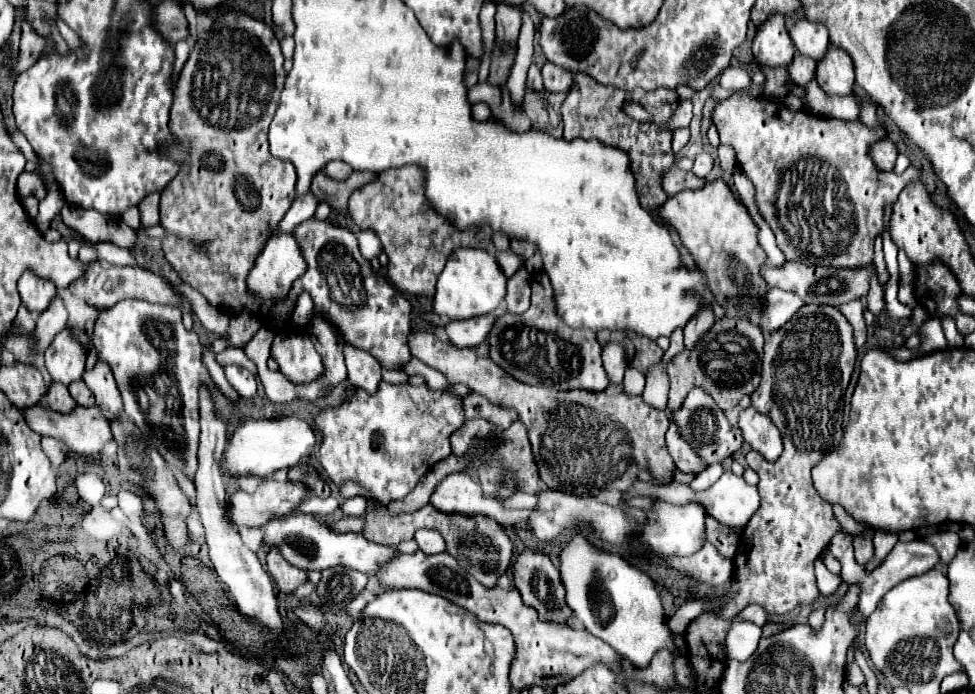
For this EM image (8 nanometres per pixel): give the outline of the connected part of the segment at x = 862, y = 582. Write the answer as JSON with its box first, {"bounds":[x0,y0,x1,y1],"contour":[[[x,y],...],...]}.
{"bounds":[829,530,939,618],"contour":[[[839,530],[833,536],[833,540],[829,544],[829,552],[841,562],[841,578],[843,578],[843,582],[849,584],[849,586],[859,586],[861,588],[857,610],[859,610],[859,614],[863,618],[867,618],[877,608],[879,600],[893,586],[897,586],[899,582],[903,582],[903,580],[907,580],[911,576],[919,576],[919,574],[935,568],[937,562],[939,562],[939,554],[937,554],[937,550],[929,542],[913,540],[913,542],[897,542],[895,548],[889,552],[889,556],[875,570],[867,570],[867,566],[855,562],[855,556],[853,556],[853,536],[849,532],[845,532],[845,530]]]}

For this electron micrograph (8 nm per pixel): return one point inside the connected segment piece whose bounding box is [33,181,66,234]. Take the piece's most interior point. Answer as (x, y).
(51, 205)

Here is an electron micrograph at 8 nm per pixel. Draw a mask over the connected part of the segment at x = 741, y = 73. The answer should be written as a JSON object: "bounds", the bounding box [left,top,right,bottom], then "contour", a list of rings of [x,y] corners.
{"bounds":[719,66,749,92],"contour":[[[729,66],[727,70],[723,70],[721,78],[719,78],[719,86],[729,90],[729,92],[737,92],[741,88],[745,88],[749,84],[749,76],[743,68],[735,68],[735,66]]]}

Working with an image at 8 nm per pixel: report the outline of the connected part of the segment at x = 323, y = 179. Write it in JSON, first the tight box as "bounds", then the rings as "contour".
{"bounds":[311,172,375,212],"contour":[[[317,172],[311,184],[311,192],[319,202],[325,200],[335,212],[347,212],[347,200],[353,194],[353,190],[371,182],[373,178],[375,178],[373,172],[353,172],[347,180],[339,182]]]}

